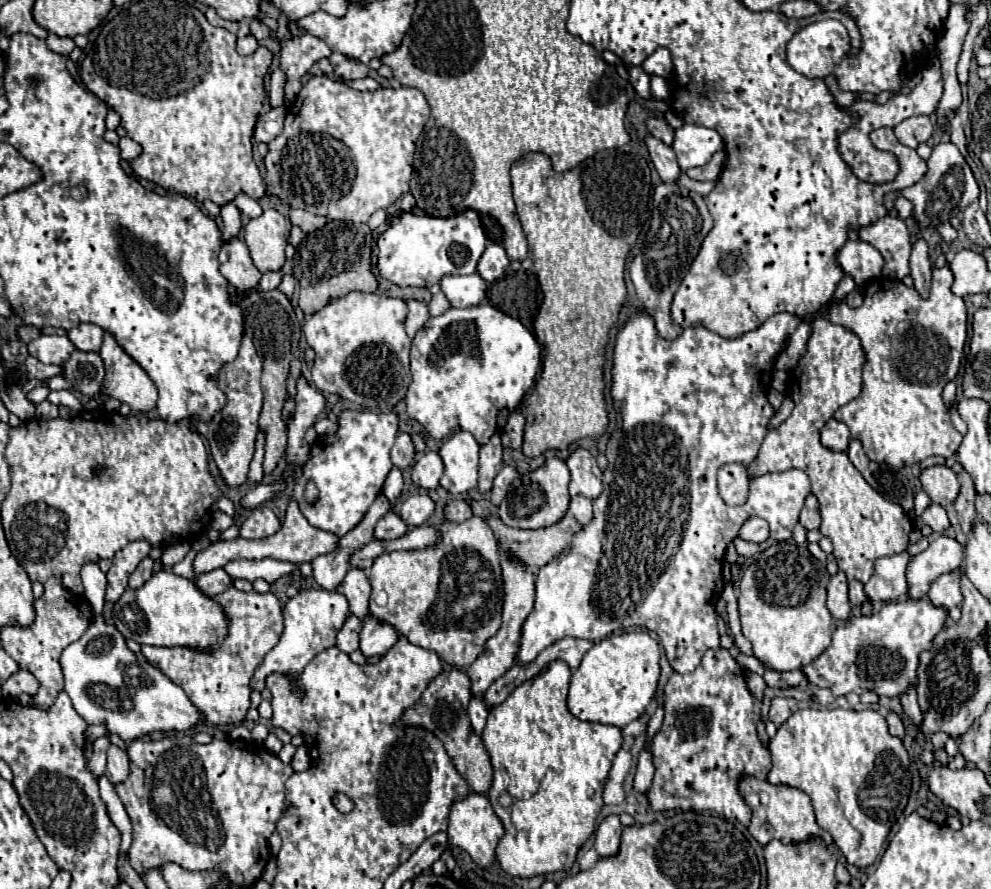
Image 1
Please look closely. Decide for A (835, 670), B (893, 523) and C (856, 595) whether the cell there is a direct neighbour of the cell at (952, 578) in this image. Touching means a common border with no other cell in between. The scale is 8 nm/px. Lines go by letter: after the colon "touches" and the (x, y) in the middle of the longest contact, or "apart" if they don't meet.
A: touches (936, 604)
B: apart
C: apart

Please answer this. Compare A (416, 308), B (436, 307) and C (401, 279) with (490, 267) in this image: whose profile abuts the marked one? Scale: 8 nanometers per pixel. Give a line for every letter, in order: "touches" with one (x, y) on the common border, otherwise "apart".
A: apart
B: apart
C: touches (480, 256)

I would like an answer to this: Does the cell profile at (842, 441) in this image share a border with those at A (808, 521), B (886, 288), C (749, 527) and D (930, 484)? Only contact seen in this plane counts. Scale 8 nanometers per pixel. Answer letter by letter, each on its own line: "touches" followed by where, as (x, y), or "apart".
A: apart
B: touches (845, 424)
C: apart
D: apart

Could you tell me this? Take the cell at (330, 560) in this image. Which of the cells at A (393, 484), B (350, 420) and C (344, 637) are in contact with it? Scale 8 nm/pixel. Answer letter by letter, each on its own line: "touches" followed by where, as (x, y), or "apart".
A: touches (387, 498)
B: touches (363, 517)
C: apart

